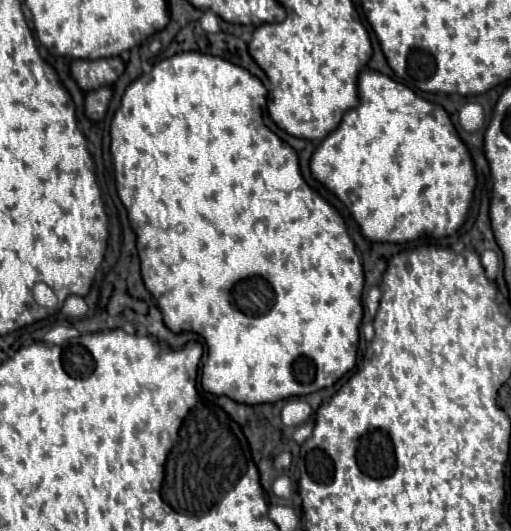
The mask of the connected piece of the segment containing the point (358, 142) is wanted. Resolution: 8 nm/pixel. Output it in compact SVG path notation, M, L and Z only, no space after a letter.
M375 70L361 72L361 76L359 76L359 104L353 110L345 112L341 124L315 150L315 154L311 158L311 172L327 190L331 190L351 210L351 214L355 216L357 224L361 226L365 238L369 238L373 242L399 242L399 244L401 242L411 242L411 240L417 240L417 238L443 238L443 236L455 234L459 230L459 226L463 224L465 216L467 216L469 204L473 200L473 190L475 190L475 184L477 184L471 152L465 146L465 142L459 138L459 134L457 134L449 114L445 112L445 108L417 96L405 84L401 84L401 82L381 74L381 72L375 72Z

